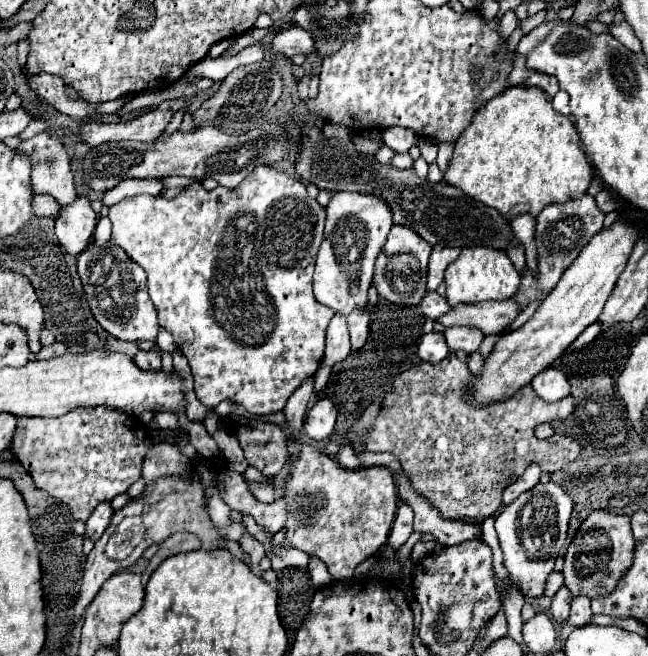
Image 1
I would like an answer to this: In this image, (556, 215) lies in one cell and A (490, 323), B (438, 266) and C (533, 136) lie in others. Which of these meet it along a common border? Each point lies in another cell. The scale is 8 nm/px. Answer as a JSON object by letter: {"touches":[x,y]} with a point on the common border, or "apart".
{"A":{"touches":[518,302]},"B":"apart","C":{"touches":[561,202]}}

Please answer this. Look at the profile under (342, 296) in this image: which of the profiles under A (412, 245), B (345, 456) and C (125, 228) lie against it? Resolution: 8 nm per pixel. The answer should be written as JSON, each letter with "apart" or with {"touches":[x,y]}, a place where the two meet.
{"A":{"touches":[379,253]},"B":"apart","C":{"touches":[314,268]}}

